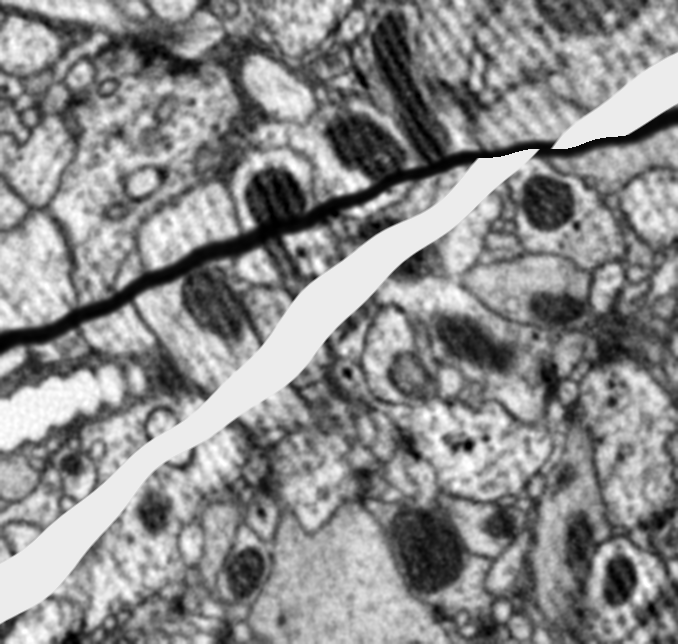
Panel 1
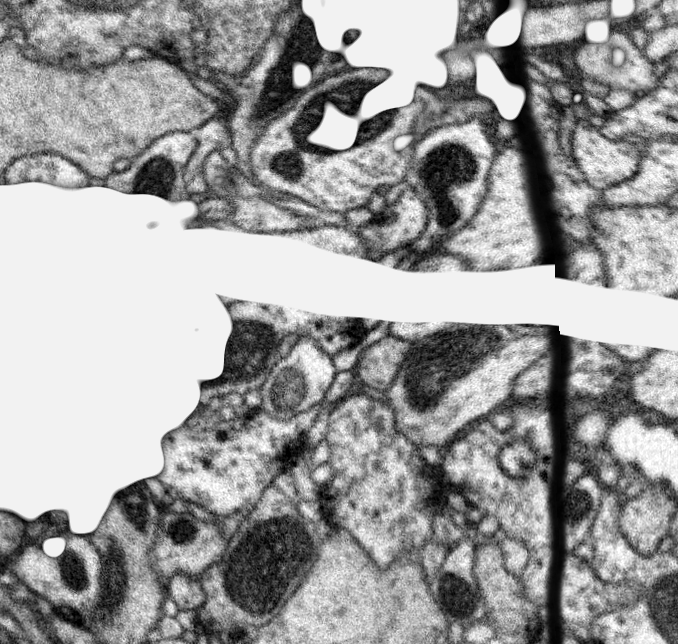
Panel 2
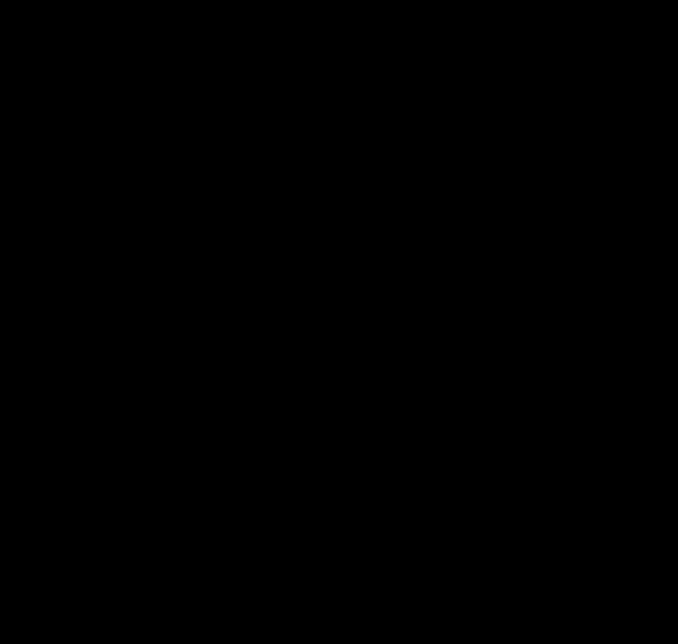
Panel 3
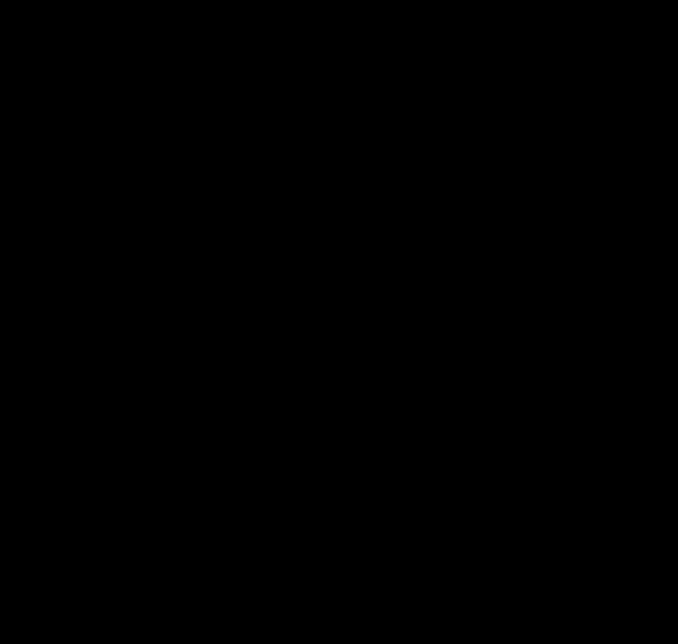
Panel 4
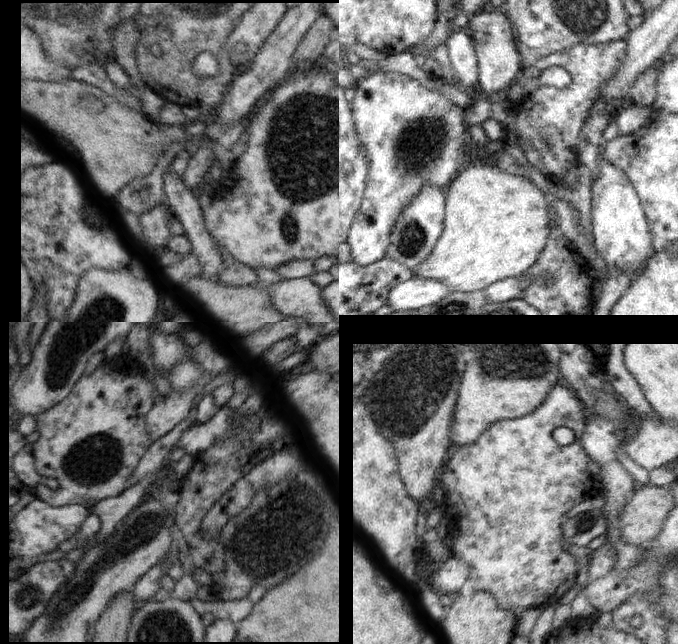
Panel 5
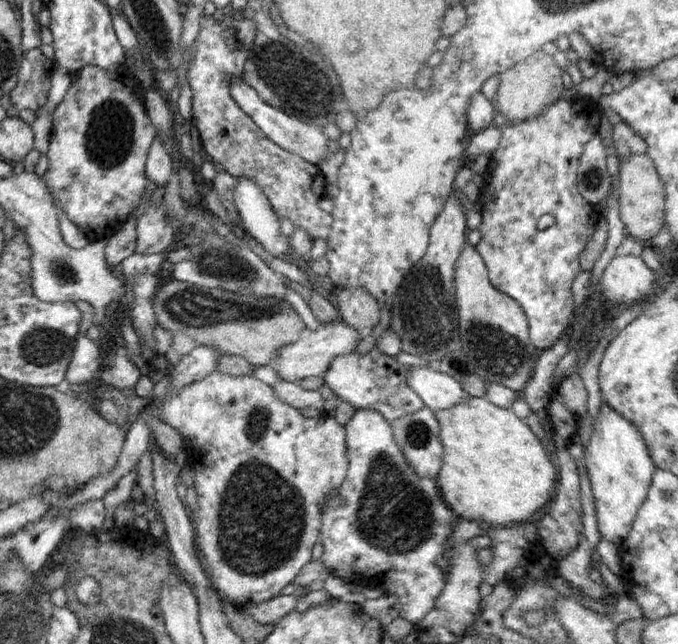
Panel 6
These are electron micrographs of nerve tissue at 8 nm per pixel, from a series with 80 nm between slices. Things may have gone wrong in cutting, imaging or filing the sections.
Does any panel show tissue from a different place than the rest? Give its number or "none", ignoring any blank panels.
none

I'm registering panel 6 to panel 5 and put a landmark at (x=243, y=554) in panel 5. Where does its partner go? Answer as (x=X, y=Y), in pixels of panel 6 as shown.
(x=261, y=51)

